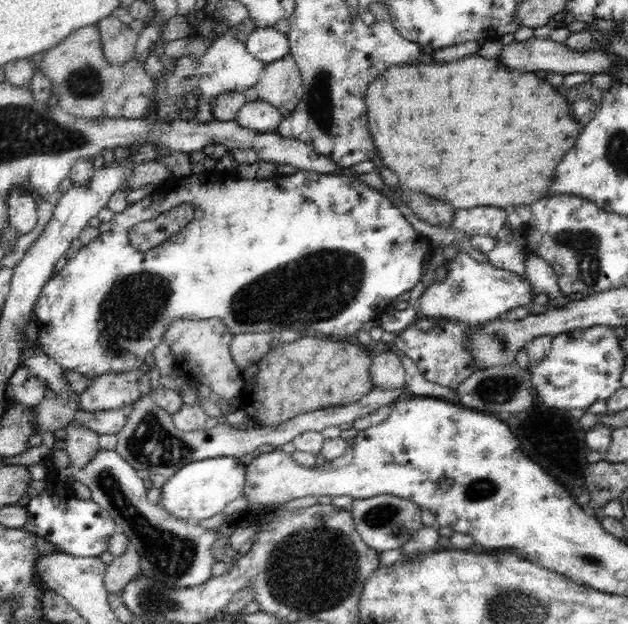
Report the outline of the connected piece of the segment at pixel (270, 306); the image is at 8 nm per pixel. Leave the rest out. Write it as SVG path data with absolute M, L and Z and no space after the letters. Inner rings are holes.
M299 169L293 176L285 176L285 182L279 180L233 180L223 182L225 176L221 171L203 170L203 172L190 177L171 178L165 183L165 194L156 191L145 196L141 201L130 204L123 212L115 213L111 218L111 230L102 232L92 242L83 245L76 256L67 260L59 274L49 277L43 286L32 312L37 316L36 323L39 329L39 343L42 349L59 363L64 369L87 375L92 379L99 374L114 371L139 370L145 356L164 340L166 327L179 318L210 319L220 318L233 334L250 332L274 332L295 330L299 334L306 330L317 330L324 336L353 335L361 329L365 322L379 319L393 298L404 292L414 292L417 284L421 282L423 272L423 258L429 250L429 240L417 232L409 220L405 219L399 208L389 201L381 191L372 189L367 184L351 175L327 175L319 172ZM181 203L191 205L193 220L184 228L175 231L166 242L157 245L148 251L137 251L128 239L128 231L137 224L154 220L160 214L179 206Z

